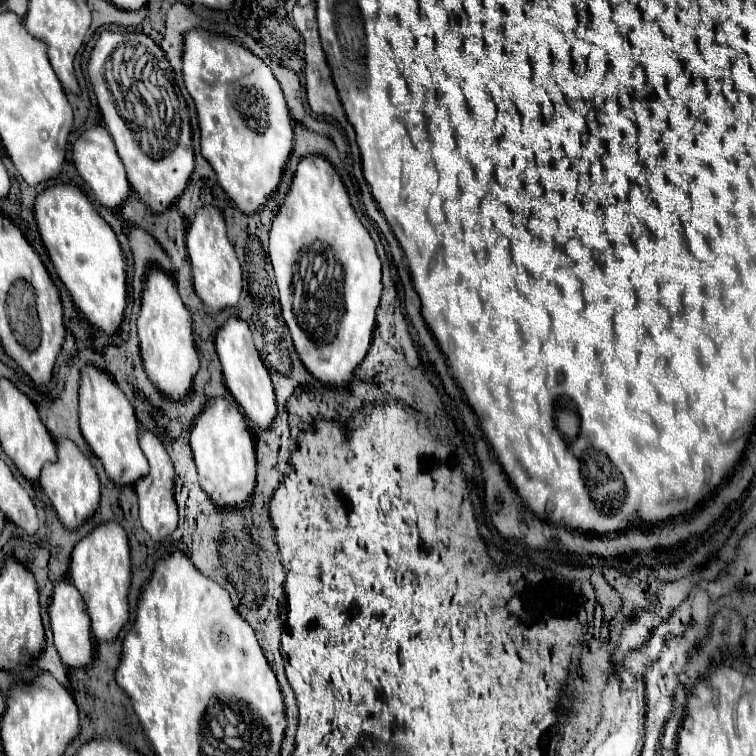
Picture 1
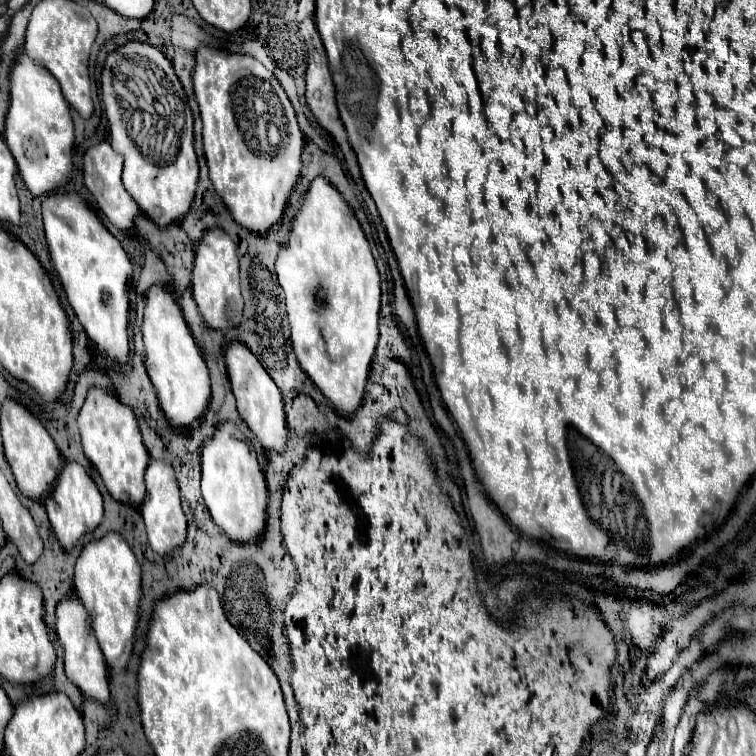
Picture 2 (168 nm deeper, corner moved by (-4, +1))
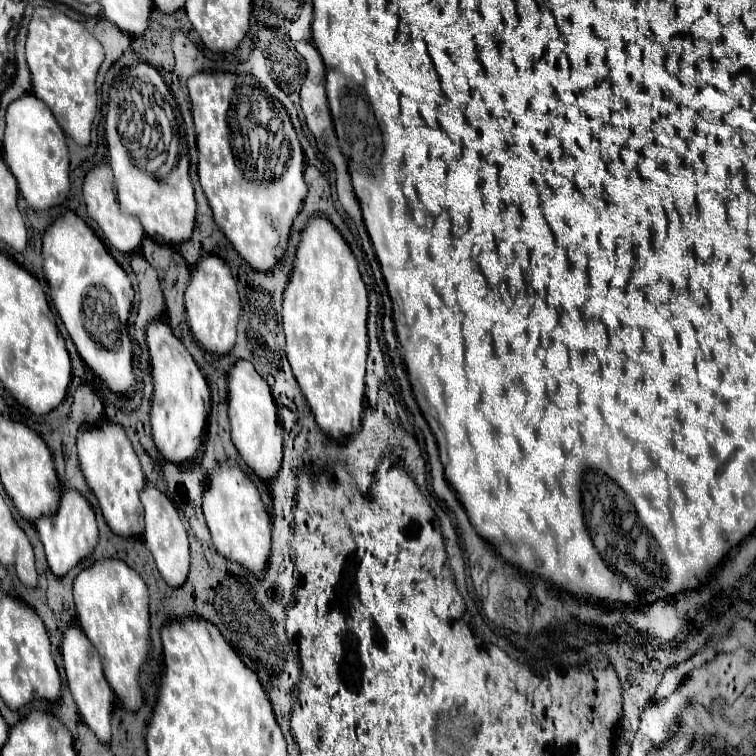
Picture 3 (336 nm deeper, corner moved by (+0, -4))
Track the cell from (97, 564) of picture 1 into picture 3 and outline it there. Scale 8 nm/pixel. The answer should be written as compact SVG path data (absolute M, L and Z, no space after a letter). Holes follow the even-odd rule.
M120 559L98 561L76 577L74 603L82 631L98 649L106 681L114 689L122 707L138 711L144 705L140 671L150 657L150 613L144 579Z

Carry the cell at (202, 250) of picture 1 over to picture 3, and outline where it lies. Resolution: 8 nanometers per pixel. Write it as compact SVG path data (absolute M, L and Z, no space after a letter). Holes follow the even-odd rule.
M208 255L208 259L200 259L200 263L192 269L192 279L186 289L184 301L190 331L200 347L216 355L228 355L236 341L236 325L240 317L238 285L232 277L230 267L214 255Z

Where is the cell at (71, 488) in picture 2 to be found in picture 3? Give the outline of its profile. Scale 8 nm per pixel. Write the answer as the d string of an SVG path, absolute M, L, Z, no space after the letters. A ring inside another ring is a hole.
M72 491L62 493L56 515L38 519L34 525L36 525L40 541L44 545L48 567L56 577L64 577L70 569L74 569L78 565L78 561L88 557L98 543L98 525L96 525L96 515L92 511L92 507L88 507L88 503L84 503L84 499L80 499L80 495L72 495Z

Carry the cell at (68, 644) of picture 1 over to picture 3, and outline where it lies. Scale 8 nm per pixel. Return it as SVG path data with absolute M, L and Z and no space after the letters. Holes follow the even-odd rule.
M78 625L70 627L64 633L60 649L62 649L62 657L64 657L68 689L70 689L72 697L74 697L74 701L78 705L80 717L92 729L92 733L98 737L98 741L108 745L110 743L110 713L114 709L116 699L114 699L114 691L110 689L108 681L104 679L104 673L102 673L96 649L94 649L90 639L84 635L84 631Z

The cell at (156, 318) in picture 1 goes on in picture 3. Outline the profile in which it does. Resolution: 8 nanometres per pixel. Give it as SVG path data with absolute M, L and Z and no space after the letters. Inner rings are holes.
M156 321L148 327L148 347L150 347L150 361L152 361L152 381L154 381L154 395L152 395L152 439L160 451L160 455L182 467L196 459L208 425L210 415L210 387L194 363L192 355L186 347L172 335L172 329L164 321Z

